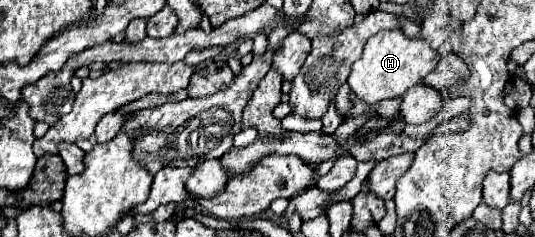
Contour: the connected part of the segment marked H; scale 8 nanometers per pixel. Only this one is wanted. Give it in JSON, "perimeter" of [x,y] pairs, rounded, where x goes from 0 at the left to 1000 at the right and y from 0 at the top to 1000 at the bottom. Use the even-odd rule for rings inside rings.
{"perimeter":[[[712,127],[686,169],[679,236],[656,278],[656,321],[649,346],[671,422],[701,447],[712,422],[750,414],[764,371],[787,354],[817,262],[821,219],[813,219],[791,160],[768,169],[750,127]]]}

